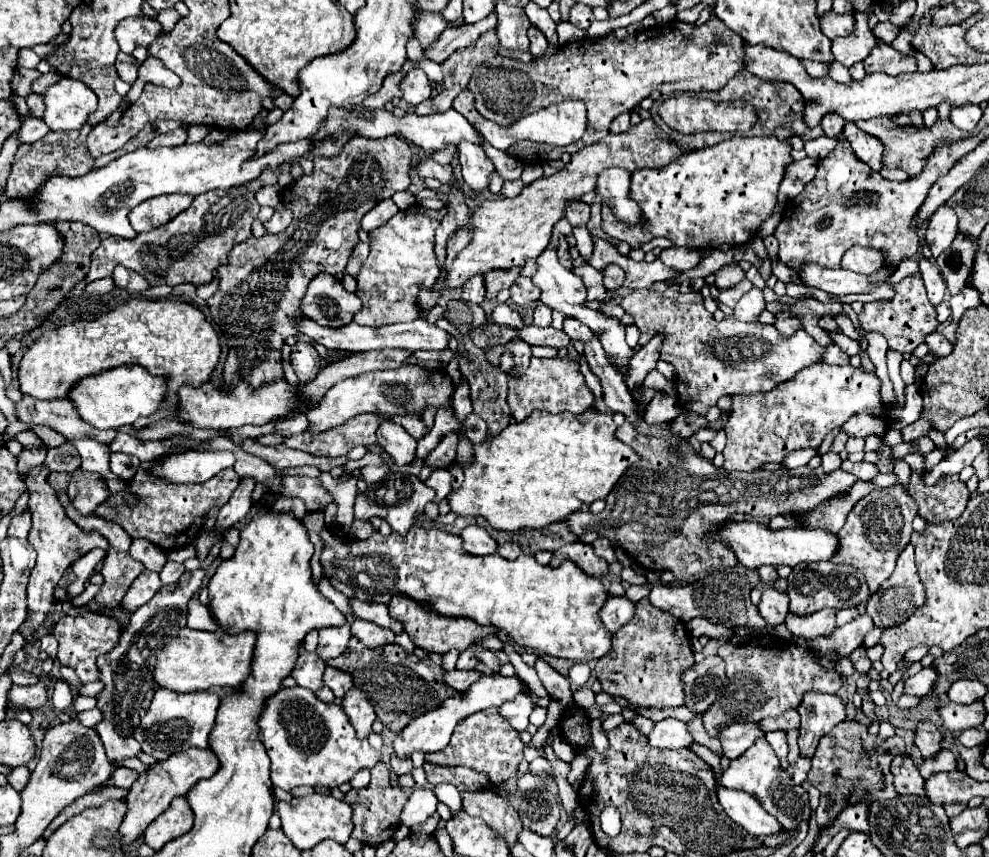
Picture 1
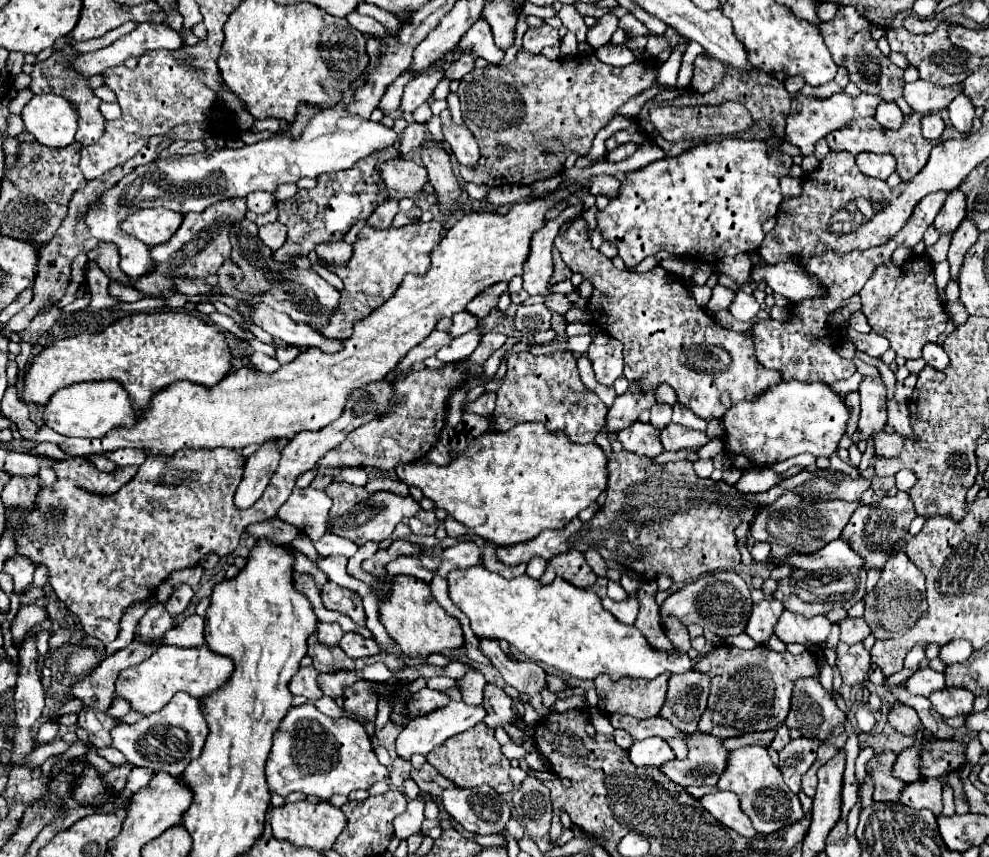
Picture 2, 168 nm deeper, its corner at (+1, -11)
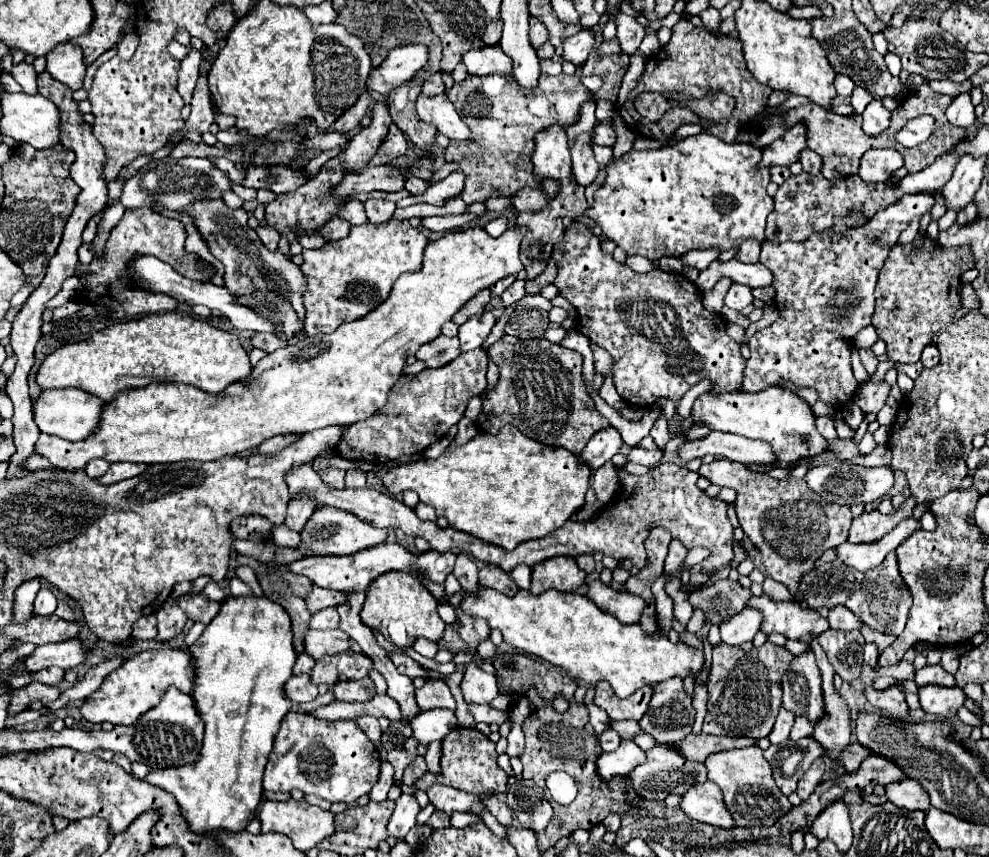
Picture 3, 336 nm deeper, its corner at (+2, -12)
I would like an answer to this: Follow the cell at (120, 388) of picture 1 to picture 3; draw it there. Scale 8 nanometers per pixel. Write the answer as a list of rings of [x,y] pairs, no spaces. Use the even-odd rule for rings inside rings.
[[[63,388],[63,390],[43,390],[33,406],[35,424],[41,432],[53,434],[65,440],[87,440],[87,436],[95,434],[99,430],[99,420],[103,414],[105,402],[97,396],[91,396],[89,392],[83,392],[79,388]]]

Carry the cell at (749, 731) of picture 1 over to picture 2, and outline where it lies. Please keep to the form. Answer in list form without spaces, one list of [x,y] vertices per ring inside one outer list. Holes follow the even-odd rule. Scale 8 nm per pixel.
[[[694,731],[686,739],[686,759],[672,759],[660,771],[680,787],[688,785],[716,785],[720,771],[724,771],[726,751],[720,747],[722,739]]]

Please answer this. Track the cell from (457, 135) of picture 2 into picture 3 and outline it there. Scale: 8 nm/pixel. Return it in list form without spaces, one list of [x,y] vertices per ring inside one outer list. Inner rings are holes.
[[[419,96],[417,98],[417,114],[423,122],[433,124],[441,134],[455,142],[471,140],[471,130],[457,114],[455,106],[447,100],[447,96]]]

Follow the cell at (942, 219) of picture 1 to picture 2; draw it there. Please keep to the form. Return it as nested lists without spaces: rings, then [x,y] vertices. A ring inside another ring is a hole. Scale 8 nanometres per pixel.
[[[956,187],[948,195],[948,199],[946,199],[944,207],[940,209],[940,213],[936,215],[934,227],[940,231],[940,235],[954,233],[964,217],[966,217],[966,193],[960,187]]]

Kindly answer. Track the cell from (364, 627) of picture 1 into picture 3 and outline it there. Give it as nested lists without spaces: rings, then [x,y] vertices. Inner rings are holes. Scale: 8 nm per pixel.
[[[309,630],[305,650],[315,660],[321,656],[337,656],[337,652],[351,650],[351,638],[343,630]]]

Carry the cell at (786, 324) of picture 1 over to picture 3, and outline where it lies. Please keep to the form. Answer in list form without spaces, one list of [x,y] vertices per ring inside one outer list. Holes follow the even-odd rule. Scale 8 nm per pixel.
[[[907,194],[897,204],[877,212],[869,224],[855,228],[849,236],[839,236],[833,232],[813,234],[811,240],[805,242],[769,242],[761,244],[761,262],[773,272],[773,288],[777,290],[775,304],[779,308],[779,320],[771,326],[755,332],[749,338],[751,358],[747,360],[743,388],[745,392],[763,390],[775,386],[779,382],[793,382],[797,386],[815,388],[823,402],[829,402],[837,408],[843,408],[851,402],[853,392],[857,390],[857,380],[851,370],[851,340],[853,336],[871,322],[871,314],[875,308],[875,284],[877,274],[893,248],[899,240],[899,234],[919,216],[931,212],[935,198],[931,194]]]

